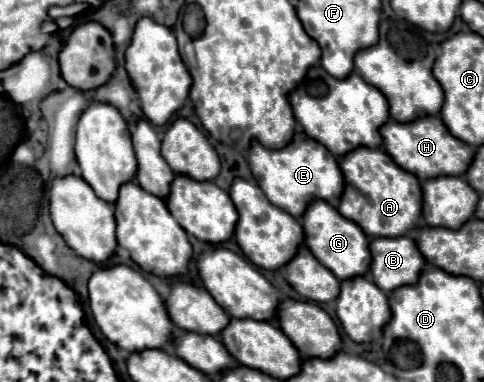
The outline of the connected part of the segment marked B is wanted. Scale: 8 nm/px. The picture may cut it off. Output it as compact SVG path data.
M410 236L396 238L374 238L370 242L372 250L372 278L378 288L392 292L394 288L416 284L418 276L426 264L420 254L416 240Z

